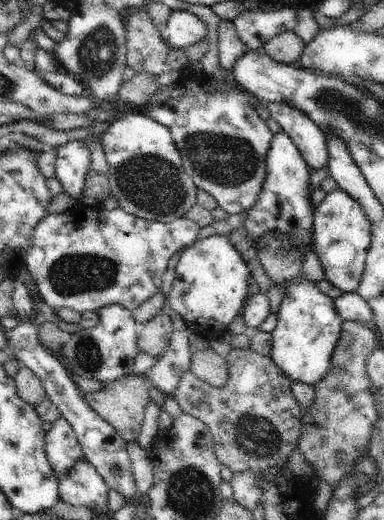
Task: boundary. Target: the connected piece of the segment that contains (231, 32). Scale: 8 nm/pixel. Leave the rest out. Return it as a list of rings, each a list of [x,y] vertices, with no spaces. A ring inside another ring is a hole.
[[[221,19],[218,24],[217,29],[217,38],[218,38],[218,49],[219,49],[219,62],[220,65],[229,70],[231,74],[231,67],[234,65],[234,62],[244,55],[248,51],[247,47],[244,45],[244,42],[238,37],[234,22],[226,19]]]

